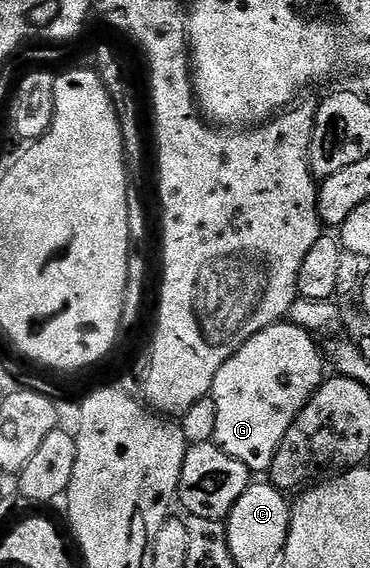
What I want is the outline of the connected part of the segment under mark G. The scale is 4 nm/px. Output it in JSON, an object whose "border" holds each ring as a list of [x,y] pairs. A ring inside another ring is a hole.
{"border":[[[273,324],[248,338],[216,374],[212,393],[216,402],[213,443],[236,462],[244,462],[251,474],[269,473],[288,426],[323,382],[324,352],[314,340],[311,333],[295,324]]]}

